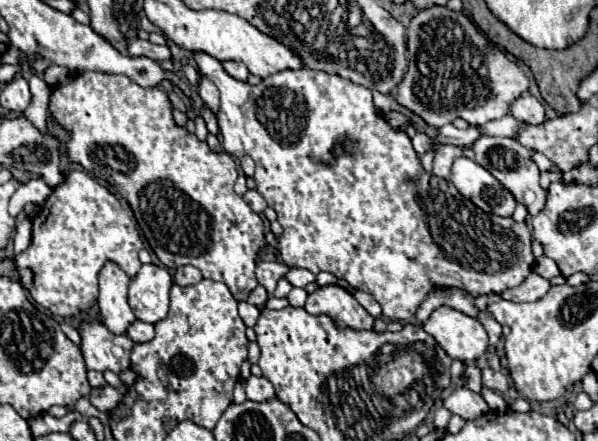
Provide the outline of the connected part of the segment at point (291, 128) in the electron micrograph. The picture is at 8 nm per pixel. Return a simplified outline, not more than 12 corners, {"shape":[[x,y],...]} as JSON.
{"shape":[[207,53],[281,259],[411,321],[499,295],[529,227],[421,167],[339,75]]}

